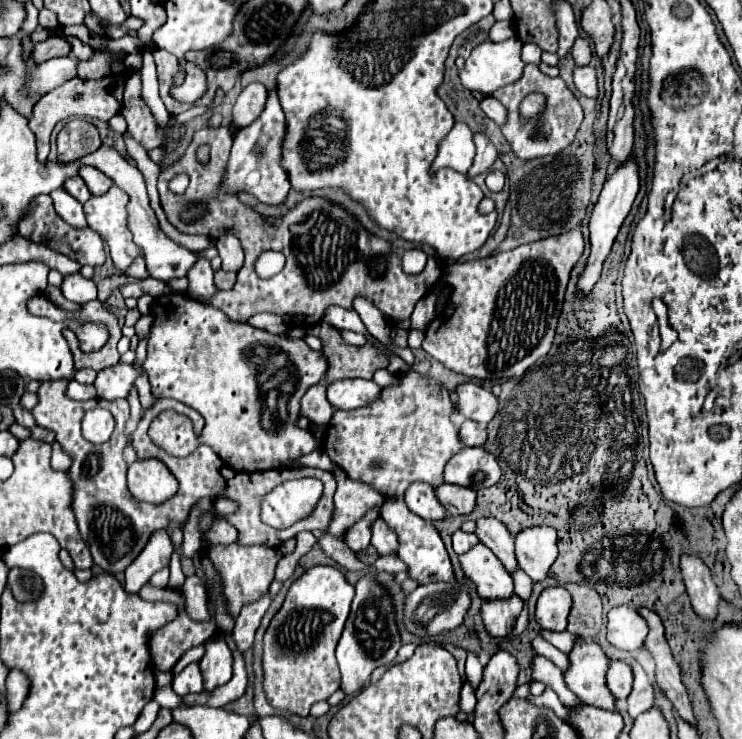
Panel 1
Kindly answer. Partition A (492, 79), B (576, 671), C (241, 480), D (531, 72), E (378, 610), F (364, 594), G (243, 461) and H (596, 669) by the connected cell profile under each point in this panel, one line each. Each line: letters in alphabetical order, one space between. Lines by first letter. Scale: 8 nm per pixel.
A
B H
C
D
E F
G

